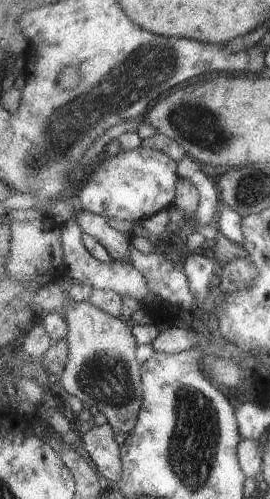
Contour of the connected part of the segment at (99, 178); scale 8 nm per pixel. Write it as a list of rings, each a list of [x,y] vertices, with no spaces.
[[[143,143],[134,150],[124,150],[115,157],[106,156],[79,197],[83,208],[94,214],[107,219],[120,218],[140,223],[164,209],[169,210],[175,204],[181,178],[179,162],[168,150]]]

